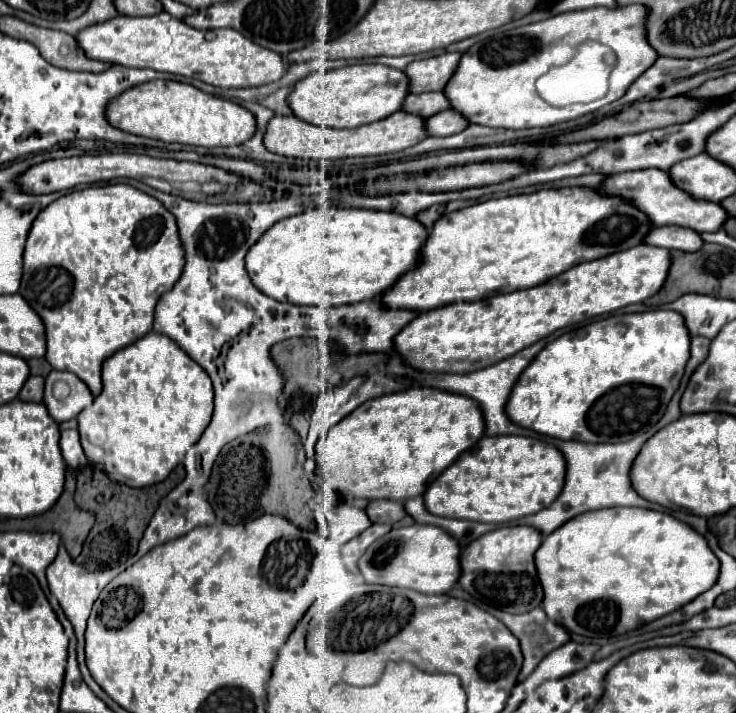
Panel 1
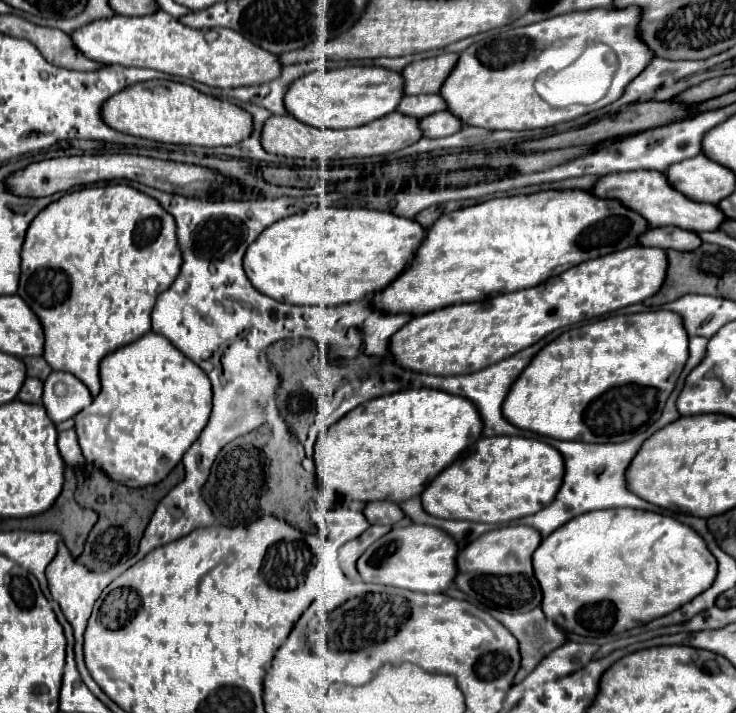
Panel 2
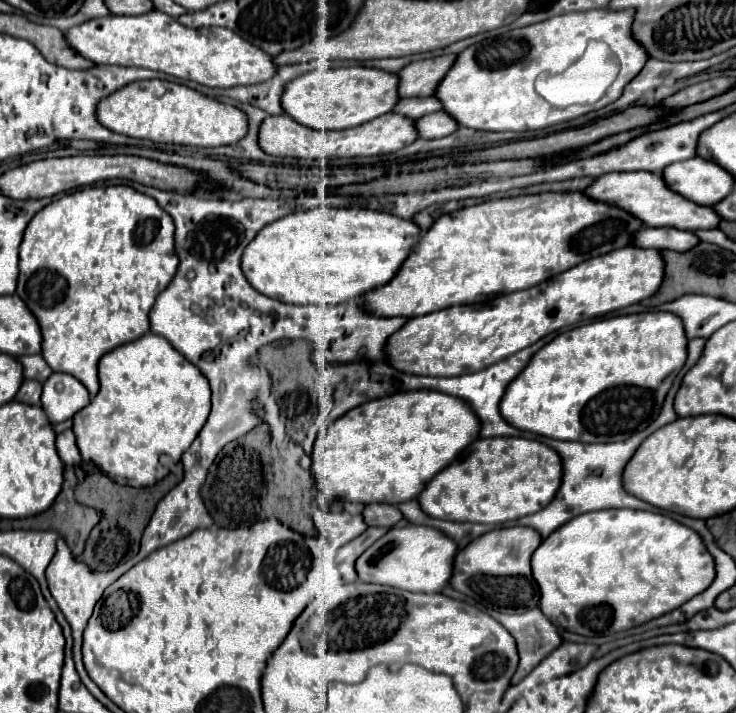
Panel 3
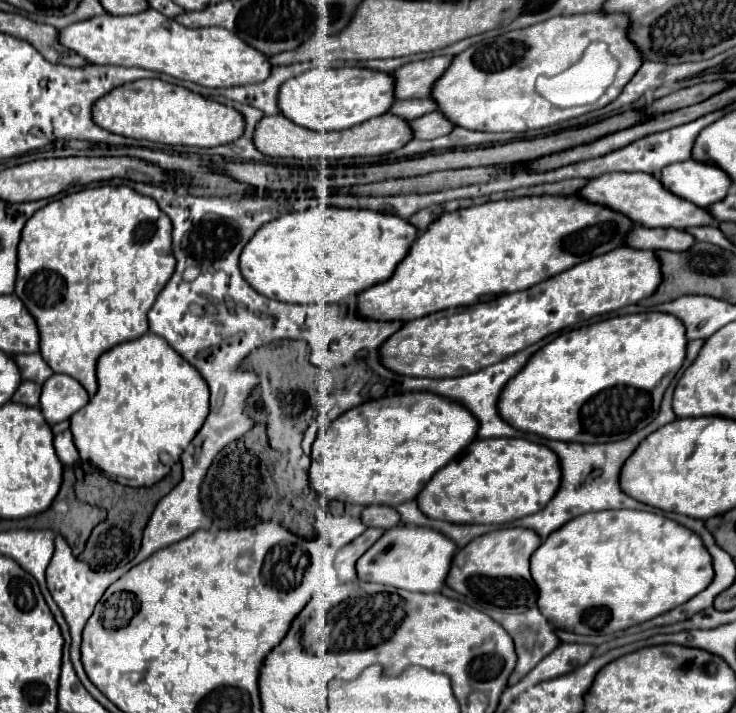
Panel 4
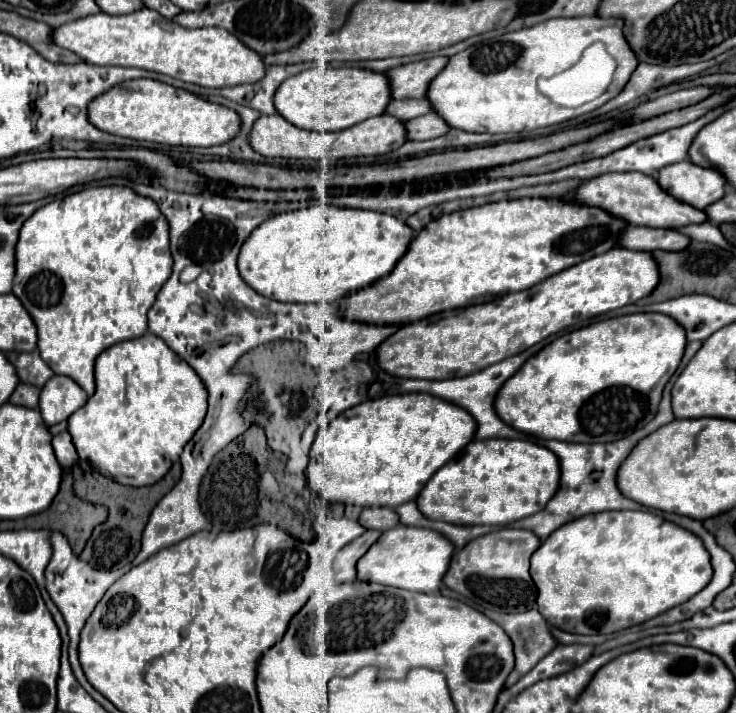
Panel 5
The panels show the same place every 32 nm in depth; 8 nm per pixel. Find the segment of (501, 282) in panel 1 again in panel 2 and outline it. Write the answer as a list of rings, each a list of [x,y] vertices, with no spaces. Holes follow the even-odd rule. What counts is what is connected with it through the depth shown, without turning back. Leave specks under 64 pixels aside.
[[[548,190],[528,196],[494,198],[440,216],[426,232],[424,244],[420,244],[420,248],[416,250],[416,260],[412,260],[412,268],[408,268],[408,272],[404,272],[400,280],[388,284],[384,292],[376,292],[376,296],[372,296],[370,300],[372,304],[376,304],[376,308],[380,308],[380,312],[410,312],[412,316],[440,310],[452,304],[480,302],[492,294],[538,286],[576,264],[610,254],[614,250],[636,246],[638,236],[646,230],[648,222],[640,214],[624,208],[616,200],[596,198],[586,190]]]

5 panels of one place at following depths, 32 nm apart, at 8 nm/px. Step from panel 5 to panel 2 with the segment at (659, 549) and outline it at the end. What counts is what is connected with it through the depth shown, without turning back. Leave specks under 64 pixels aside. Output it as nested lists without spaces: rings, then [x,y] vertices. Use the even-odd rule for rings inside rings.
[[[610,508],[586,512],[544,538],[532,556],[536,580],[542,588],[542,610],[564,632],[580,636],[614,636],[654,618],[670,614],[698,596],[716,578],[716,558],[702,536],[686,524],[636,508]]]

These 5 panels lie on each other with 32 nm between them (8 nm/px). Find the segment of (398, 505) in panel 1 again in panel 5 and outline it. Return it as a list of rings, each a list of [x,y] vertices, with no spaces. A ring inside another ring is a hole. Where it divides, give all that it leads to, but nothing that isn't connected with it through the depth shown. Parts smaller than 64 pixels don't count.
[[[374,506],[374,508],[364,508],[360,518],[358,518],[358,522],[364,528],[368,528],[368,530],[384,532],[388,528],[398,526],[400,520],[398,520],[398,514],[392,508],[378,508],[378,506]]]

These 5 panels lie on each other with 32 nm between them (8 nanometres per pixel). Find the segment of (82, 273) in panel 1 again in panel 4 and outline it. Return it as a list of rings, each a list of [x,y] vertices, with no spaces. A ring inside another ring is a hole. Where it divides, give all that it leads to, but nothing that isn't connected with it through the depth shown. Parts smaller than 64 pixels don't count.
[[[96,186],[96,188],[84,188],[80,192],[68,194],[60,200],[54,200],[50,204],[46,204],[44,208],[40,208],[24,226],[22,230],[22,238],[18,244],[18,276],[16,276],[16,284],[14,284],[14,294],[24,302],[24,306],[28,308],[28,312],[34,316],[36,324],[38,324],[38,332],[40,332],[40,354],[44,356],[46,364],[56,372],[56,374],[68,374],[74,380],[78,380],[84,390],[88,392],[88,396],[96,394],[96,360],[100,358],[100,354],[104,354],[106,350],[110,350],[116,344],[128,342],[132,338],[140,338],[142,334],[148,332],[148,320],[146,314],[152,308],[156,296],[160,294],[160,290],[164,288],[166,280],[172,276],[176,266],[176,260],[172,256],[172,224],[170,218],[158,208],[158,204],[148,198],[138,194],[136,190],[128,188],[128,186]]]

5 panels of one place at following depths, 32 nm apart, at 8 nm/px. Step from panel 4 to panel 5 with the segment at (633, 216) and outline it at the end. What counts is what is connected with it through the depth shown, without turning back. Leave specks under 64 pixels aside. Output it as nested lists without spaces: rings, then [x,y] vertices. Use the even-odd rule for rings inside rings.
[[[624,172],[624,174],[602,174],[598,178],[584,180],[568,198],[576,204],[588,204],[604,208],[604,212],[612,212],[612,216],[620,216],[630,220],[632,226],[650,226],[650,228],[680,228],[688,224],[706,222],[708,216],[702,210],[696,210],[664,192],[658,182],[640,172]]]

